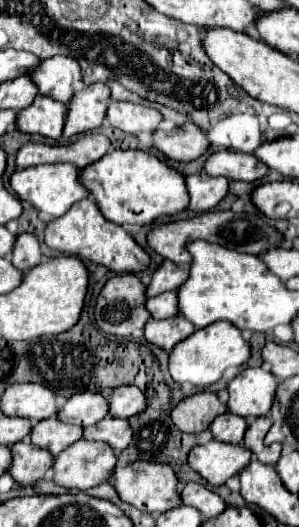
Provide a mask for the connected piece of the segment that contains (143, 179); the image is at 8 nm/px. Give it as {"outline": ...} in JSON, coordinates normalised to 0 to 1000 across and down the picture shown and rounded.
{"outline":[[[361,287],[334,306],[274,321],[268,343],[328,381],[341,408],[395,427],[502,427],[535,412],[622,400],[635,374],[622,336],[488,287]]]}

